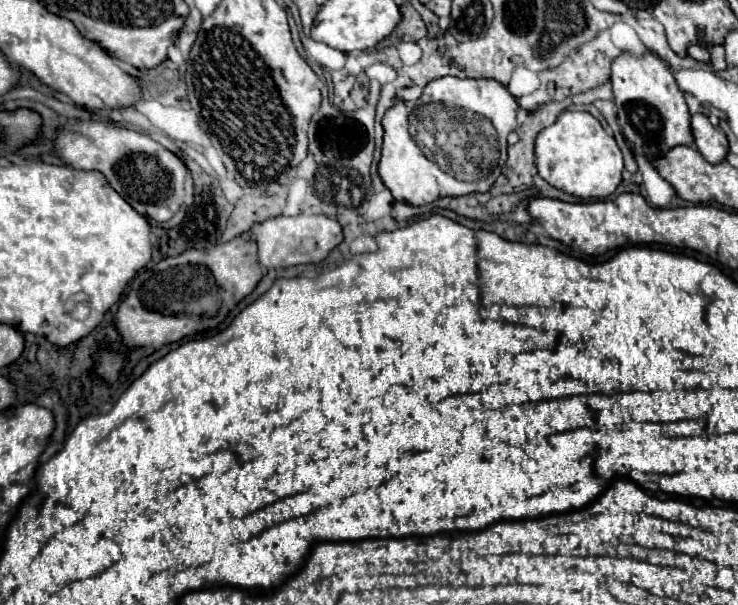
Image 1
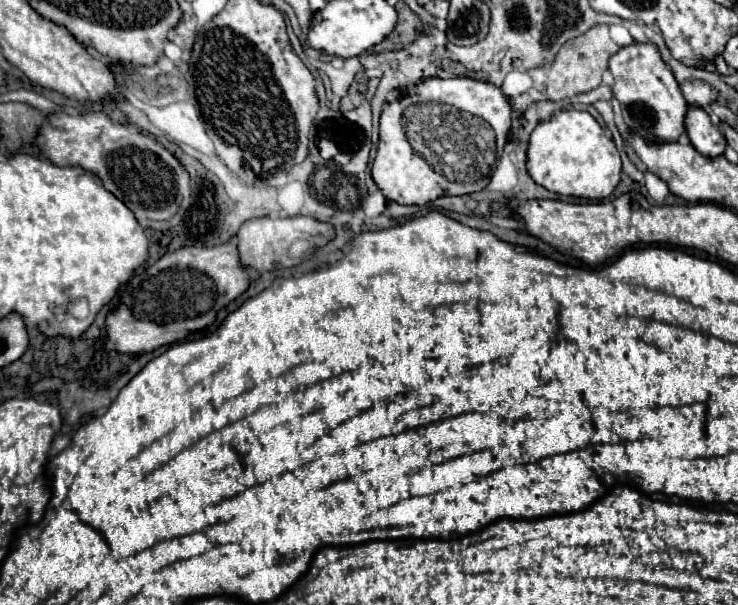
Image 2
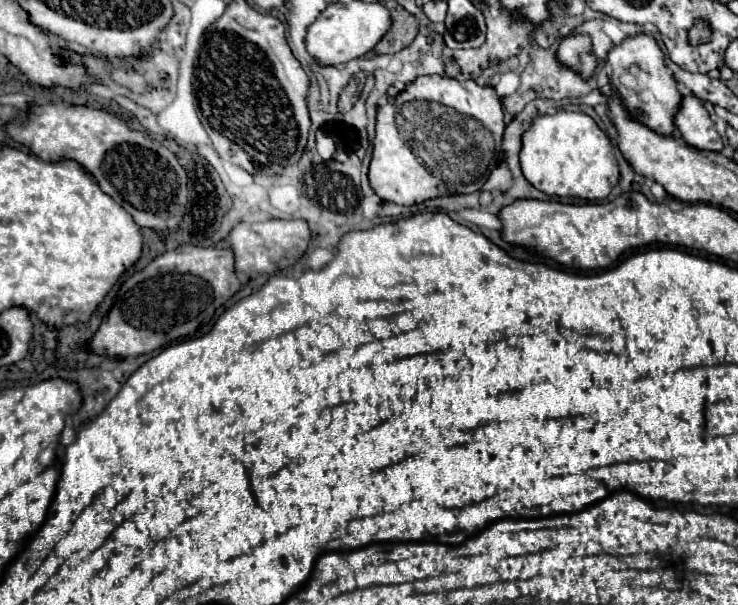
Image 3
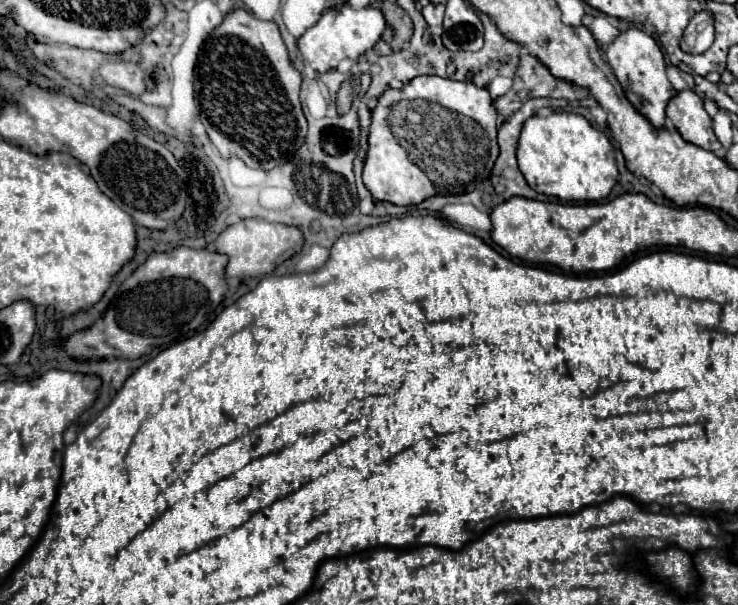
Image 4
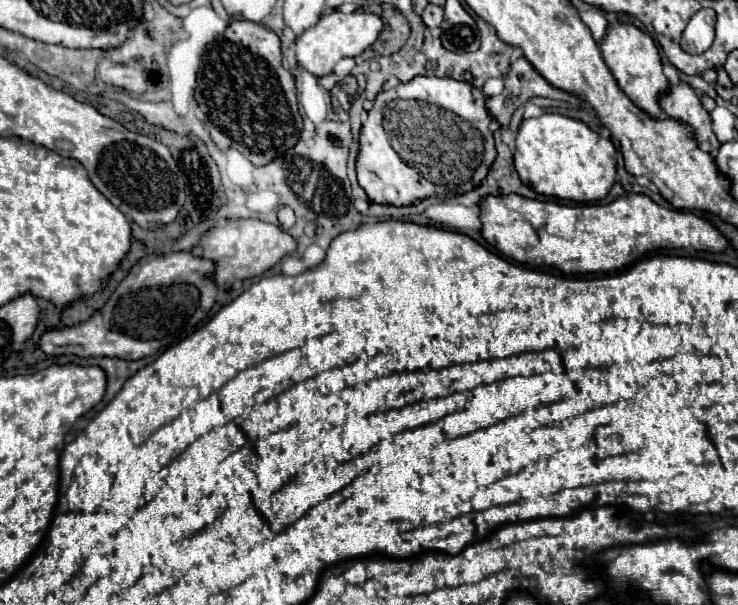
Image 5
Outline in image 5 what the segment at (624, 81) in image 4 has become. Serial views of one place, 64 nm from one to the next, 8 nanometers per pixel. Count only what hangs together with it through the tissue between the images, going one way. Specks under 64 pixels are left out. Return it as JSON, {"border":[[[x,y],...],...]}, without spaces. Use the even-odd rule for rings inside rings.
{"border":[[[612,24],[600,44],[602,50],[602,58],[608,64],[610,72],[614,74],[618,86],[622,88],[622,92],[640,108],[644,110],[648,116],[652,118],[660,118],[660,96],[664,92],[668,92],[670,84],[662,72],[662,60],[660,60],[660,52],[654,44],[654,40],[650,38],[650,34],[642,32],[640,28],[632,26],[632,24]]]}

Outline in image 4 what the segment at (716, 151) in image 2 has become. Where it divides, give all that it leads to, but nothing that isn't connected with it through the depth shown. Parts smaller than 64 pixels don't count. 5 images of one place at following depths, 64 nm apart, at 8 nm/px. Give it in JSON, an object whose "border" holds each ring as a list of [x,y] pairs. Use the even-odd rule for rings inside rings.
{"border":[[[692,90],[678,92],[670,100],[666,108],[666,116],[676,126],[680,136],[684,136],[684,140],[688,140],[690,144],[696,144],[710,152],[722,148],[722,144],[718,142],[712,130],[712,118],[702,106],[702,98],[696,96]]]}

